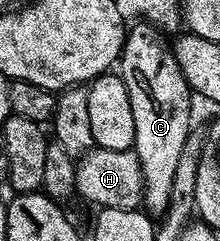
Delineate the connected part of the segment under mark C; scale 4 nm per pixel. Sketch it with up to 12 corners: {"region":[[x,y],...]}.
{"region":[[133,23],[126,82],[143,209],[169,206],[191,88],[161,31]]}

